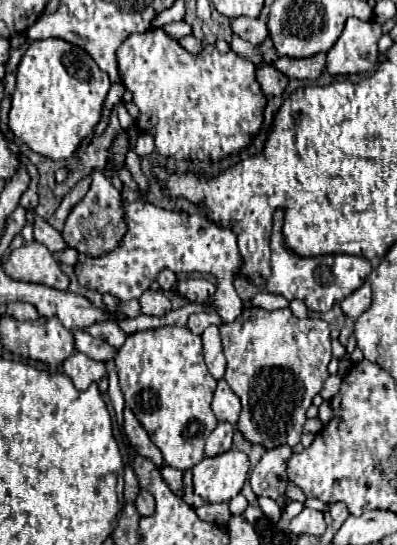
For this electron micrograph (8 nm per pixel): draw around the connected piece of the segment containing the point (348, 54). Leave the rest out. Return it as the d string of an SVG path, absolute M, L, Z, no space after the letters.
M349 17L343 35L327 51L327 71L331 75L357 75L369 73L377 65L377 41L381 38L381 25Z

